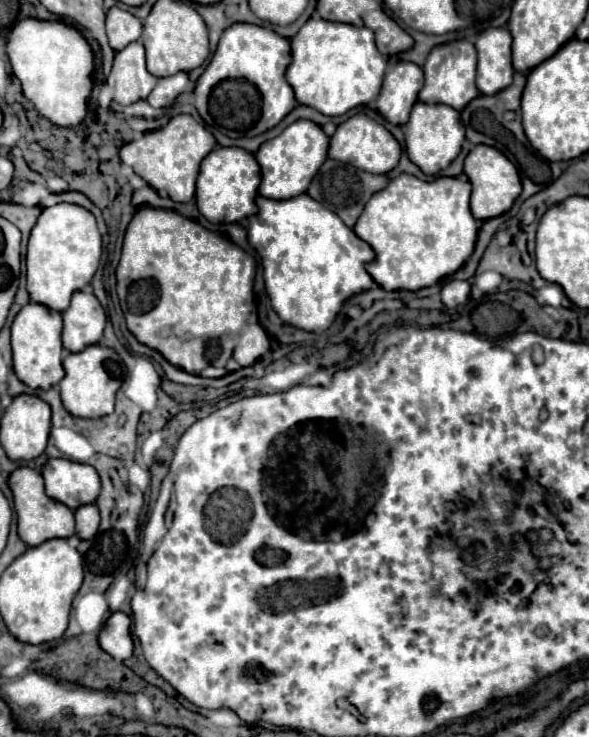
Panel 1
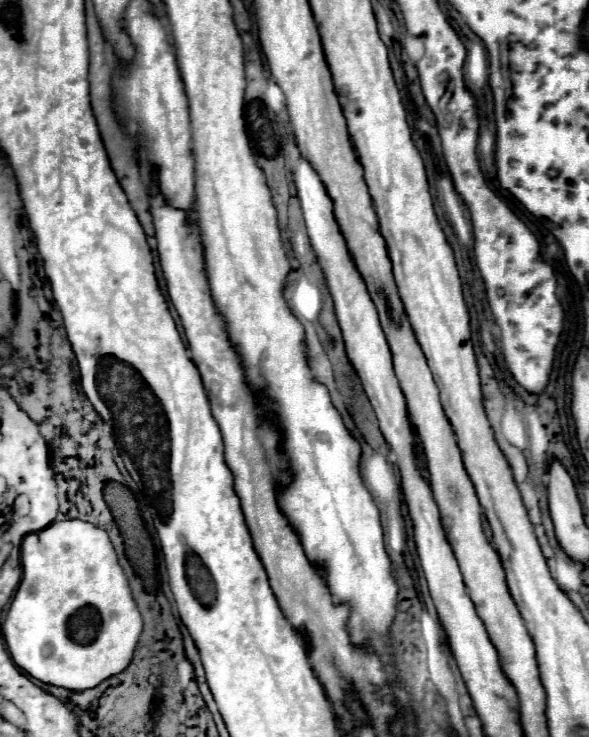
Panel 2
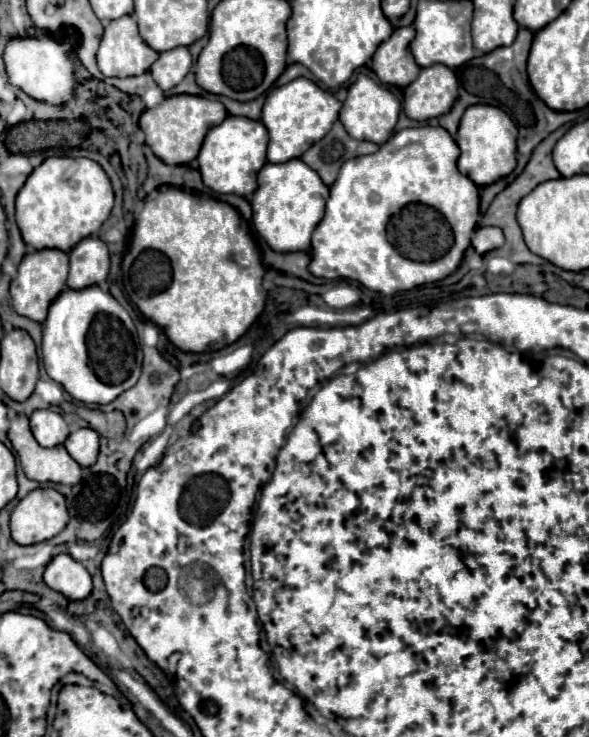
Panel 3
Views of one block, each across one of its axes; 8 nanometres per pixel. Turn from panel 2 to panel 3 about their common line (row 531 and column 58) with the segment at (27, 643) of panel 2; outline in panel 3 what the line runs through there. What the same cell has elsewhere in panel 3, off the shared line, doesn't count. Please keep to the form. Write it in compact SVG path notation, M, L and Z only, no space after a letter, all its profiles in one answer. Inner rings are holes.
M74 34L10 40L4 50L4 62L10 82L36 100L44 100L50 104L64 104L72 96L72 90L76 86L74 66L70 60L74 44L76 44Z

